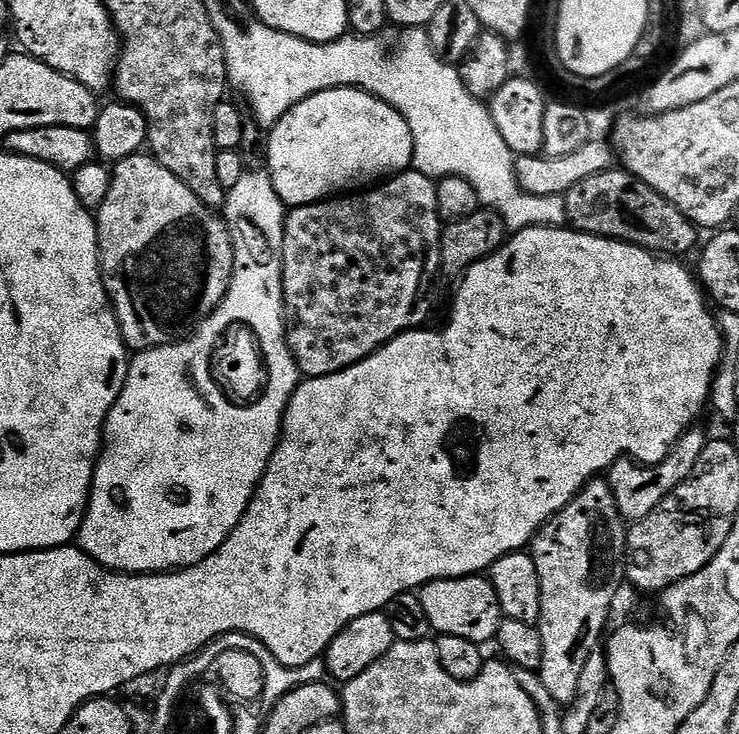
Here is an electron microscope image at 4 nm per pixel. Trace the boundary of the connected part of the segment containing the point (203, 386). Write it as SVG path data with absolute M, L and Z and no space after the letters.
M245 171L238 186L227 189L226 203L222 209L223 219L226 221L228 230L232 234L232 249L234 250L234 266L232 267L232 281L226 290L224 300L213 312L213 317L217 323L238 322L241 326L254 330L258 338L263 338L265 345L268 342L278 340L278 348L282 354L280 366L278 366L278 376L280 384L290 384L290 386L278 386L278 390L286 394L278 394L276 400L262 400L259 407L253 411L238 410L238 406L232 406L216 392L208 376L208 358L213 349L210 343L211 333L205 329L197 329L191 336L177 340L174 344L163 344L157 348L148 348L144 352L135 353L131 357L128 365L128 377L122 386L122 394L118 394L118 402L110 410L110 414L104 423L104 439L100 449L100 455L96 461L96 472L92 476L92 492L88 496L88 507L84 510L84 521L80 527L78 537L79 547L84 549L86 555L97 560L104 568L112 572L127 572L129 574L151 574L154 572L170 572L182 568L193 568L198 562L202 562L210 554L230 538L234 526L242 522L246 510L256 493L256 487L260 485L260 479L264 477L266 466L272 461L272 455L276 449L276 444L280 440L280 433L284 422L284 411L288 409L290 398L294 394L296 385L302 379L302 373L296 366L296 359L288 349L288 334L284 326L284 291L282 290L282 238L284 237L284 217L286 206L278 198L278 194L272 185L272 179L267 171L252 172Z

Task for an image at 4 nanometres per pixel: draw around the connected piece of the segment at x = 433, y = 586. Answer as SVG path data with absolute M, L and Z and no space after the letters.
M483 575L459 576L449 580L431 580L419 589L418 595L422 606L426 609L426 618L430 618L433 633L454 638L466 638L481 646L495 641L500 621L505 619L500 609L498 594L494 594L491 579Z

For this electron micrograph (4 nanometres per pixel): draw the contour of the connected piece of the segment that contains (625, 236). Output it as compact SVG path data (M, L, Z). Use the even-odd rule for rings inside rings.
M609 170L578 182L563 197L566 202L568 224L587 236L601 236L607 240L621 240L645 248L661 258L684 258L696 244L695 224L658 190L646 186L638 177L623 170Z

